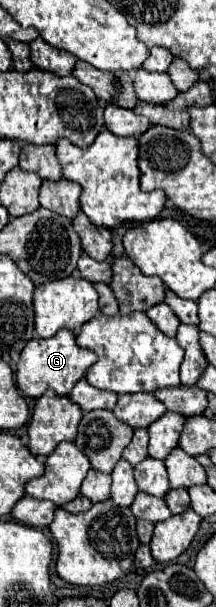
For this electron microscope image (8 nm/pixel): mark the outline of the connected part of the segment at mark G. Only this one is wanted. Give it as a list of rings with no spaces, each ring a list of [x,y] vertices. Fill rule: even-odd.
[[[60,331],[60,335],[54,335],[52,339],[32,339],[26,343],[16,367],[16,383],[22,395],[32,399],[38,399],[48,389],[56,391],[58,395],[68,395],[74,383],[78,383],[80,377],[86,377],[88,367],[92,367],[94,363],[96,353],[82,349],[76,343],[76,335],[72,331]]]

